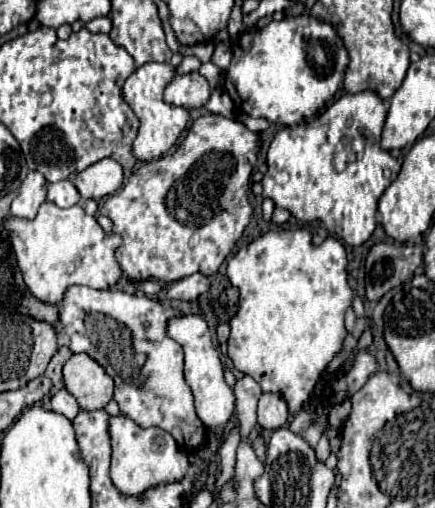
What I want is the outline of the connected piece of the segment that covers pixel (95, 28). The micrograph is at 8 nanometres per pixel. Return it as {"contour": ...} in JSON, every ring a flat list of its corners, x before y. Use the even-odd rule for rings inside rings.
{"contour":[[106,16,106,18,94,18,94,20,90,20,90,22,86,24,86,28,88,28,92,34,98,34,98,32,108,34,108,32,112,30,112,22,110,22,108,16]]}

